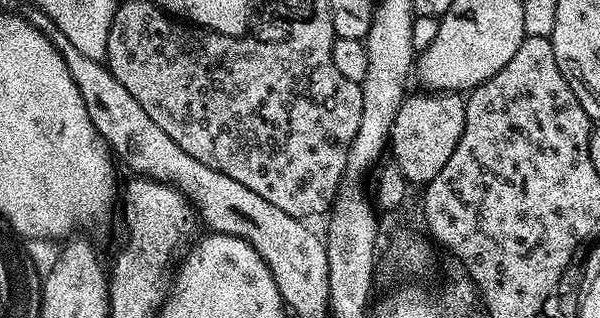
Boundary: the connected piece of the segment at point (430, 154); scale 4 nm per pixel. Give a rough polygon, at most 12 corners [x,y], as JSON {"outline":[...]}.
{"outline":[[418,91],[392,141],[407,182],[425,186],[466,126],[458,91]]}

